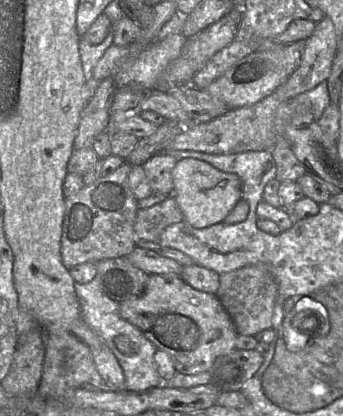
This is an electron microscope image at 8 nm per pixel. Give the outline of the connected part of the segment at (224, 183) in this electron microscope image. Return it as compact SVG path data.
M193 158L177 161L172 170L173 196L183 213L184 221L195 228L221 223L241 200L242 183L233 173L218 170L212 165Z

